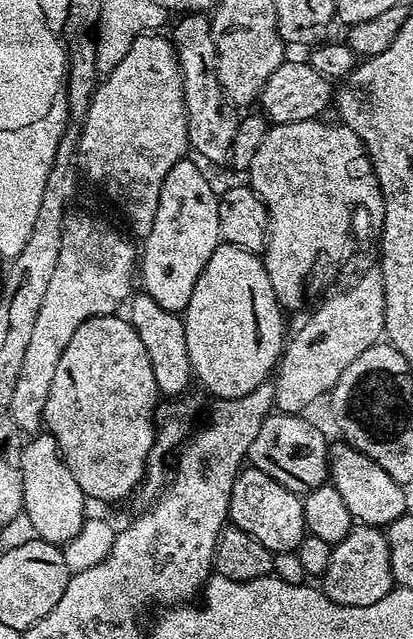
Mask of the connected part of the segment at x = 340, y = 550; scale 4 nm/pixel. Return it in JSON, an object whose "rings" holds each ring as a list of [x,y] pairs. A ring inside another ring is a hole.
{"rings":[[[368,524],[351,528],[340,543],[333,545],[328,570],[320,578],[321,591],[332,602],[344,606],[372,606],[395,587],[386,533],[381,527]]]}

